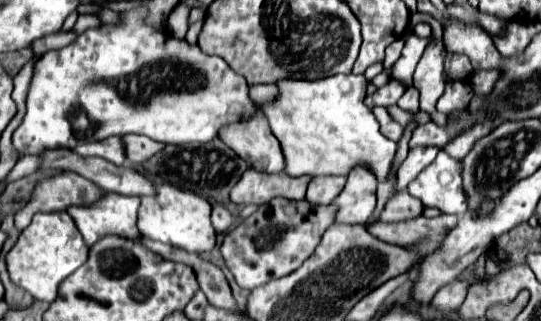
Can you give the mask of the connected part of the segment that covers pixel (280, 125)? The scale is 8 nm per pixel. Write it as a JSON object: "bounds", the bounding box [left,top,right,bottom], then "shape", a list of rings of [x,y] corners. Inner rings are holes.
{"bounds":[264,75,398,181],"shape":[[[334,75],[316,81],[280,81],[280,97],[264,105],[272,133],[282,145],[286,173],[300,175],[344,175],[356,167],[370,167],[384,181],[394,165],[398,143],[380,133],[380,125],[364,105],[368,81],[364,75]]]}

